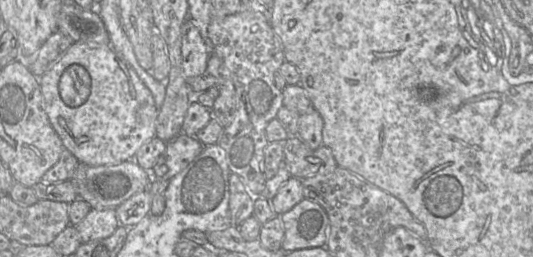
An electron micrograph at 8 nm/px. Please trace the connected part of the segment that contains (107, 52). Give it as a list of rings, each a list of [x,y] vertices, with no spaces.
[[[73,42],[39,78],[43,108],[64,149],[87,166],[116,165],[134,160],[140,147],[156,136],[158,109],[151,91],[110,45]]]

